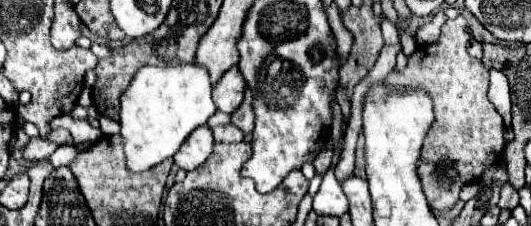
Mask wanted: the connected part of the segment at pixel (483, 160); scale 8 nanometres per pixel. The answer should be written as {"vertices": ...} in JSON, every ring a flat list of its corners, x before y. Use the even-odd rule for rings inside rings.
{"vertices":[[463,16,455,18,455,20,447,20,441,28,441,36,439,42,429,44,429,46,419,46,411,56,407,66,401,72,389,72,389,76,385,78,387,84,391,84,393,88,405,88,405,90,413,90,413,88,423,88,431,98,433,98,433,114,435,120,423,140,421,146,421,154,417,160,417,174,419,180,423,184,423,194,427,196,427,202,433,210,449,210,451,206,455,206,455,202,459,200,459,190,465,184,471,184,475,180,479,180,481,172,501,160,503,156,503,120,497,114,495,106,491,104,491,100,487,98,487,88,489,88,489,70,481,64,481,60,475,60,467,54,465,44,471,40,471,34,467,32,467,22]]}

